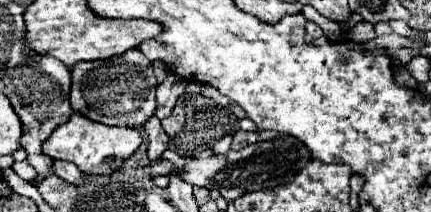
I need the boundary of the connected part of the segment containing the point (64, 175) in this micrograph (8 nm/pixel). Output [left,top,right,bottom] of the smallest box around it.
[53,161,85,185]

